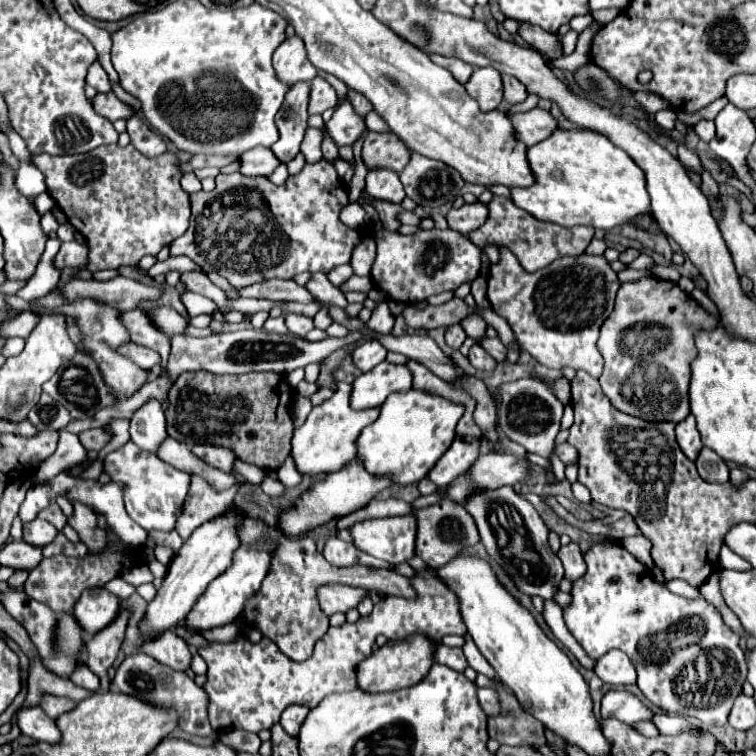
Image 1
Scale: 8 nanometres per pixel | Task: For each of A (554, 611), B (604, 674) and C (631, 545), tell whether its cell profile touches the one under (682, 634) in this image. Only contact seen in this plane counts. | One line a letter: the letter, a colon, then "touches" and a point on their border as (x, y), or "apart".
A: touches (575, 638)
B: touches (628, 658)
C: touches (634, 556)

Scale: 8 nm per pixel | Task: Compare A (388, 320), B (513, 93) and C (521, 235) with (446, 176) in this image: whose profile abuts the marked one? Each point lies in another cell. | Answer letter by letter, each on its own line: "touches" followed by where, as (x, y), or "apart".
A: apart
B: apart
C: apart

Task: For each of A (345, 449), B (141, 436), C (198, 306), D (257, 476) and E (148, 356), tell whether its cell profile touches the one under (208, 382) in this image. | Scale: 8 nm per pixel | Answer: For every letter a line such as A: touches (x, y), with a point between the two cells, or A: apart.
A: touches (290, 441)
B: touches (165, 424)
C: apart
D: touches (252, 464)
E: apart

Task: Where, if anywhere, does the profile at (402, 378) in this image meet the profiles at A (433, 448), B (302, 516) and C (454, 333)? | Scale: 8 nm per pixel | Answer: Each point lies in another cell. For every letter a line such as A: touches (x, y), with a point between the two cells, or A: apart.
A: touches (394, 392)
B: apart
C: apart

